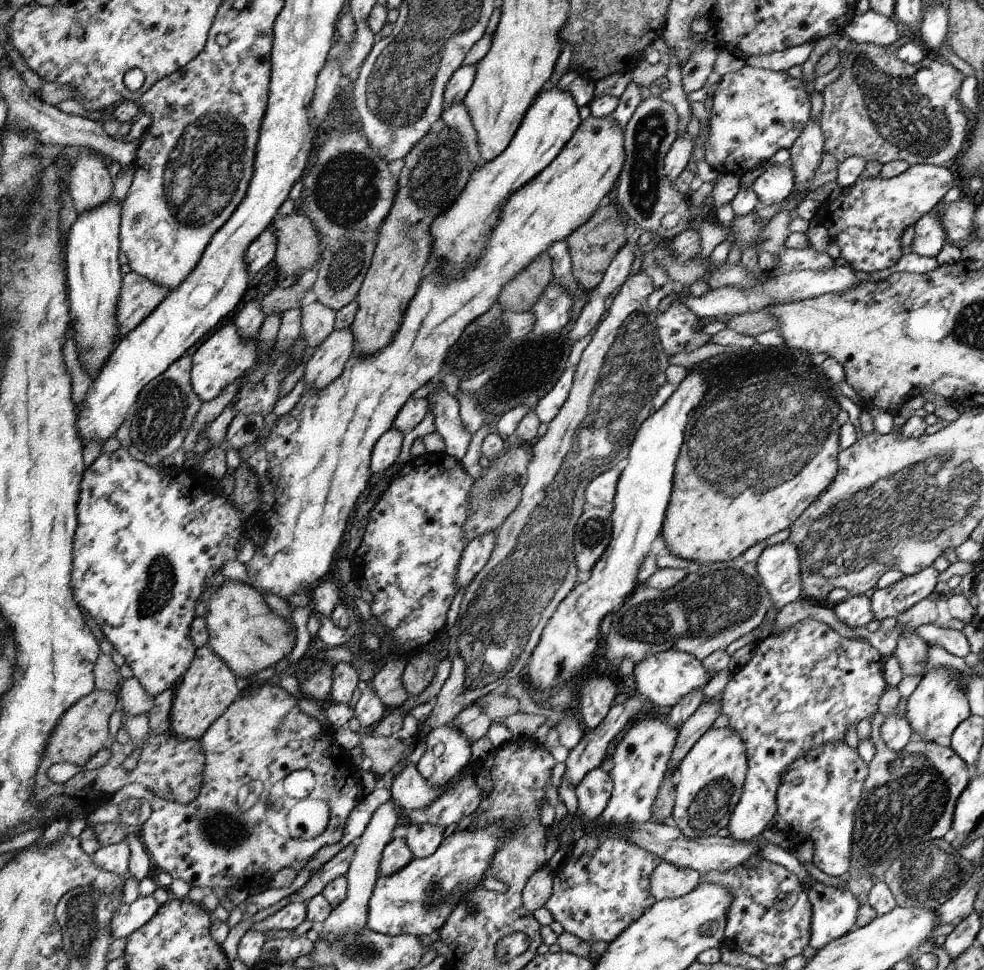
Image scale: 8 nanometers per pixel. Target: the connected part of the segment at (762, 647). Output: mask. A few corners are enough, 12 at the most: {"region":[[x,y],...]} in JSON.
{"region":[[806,618],[756,643],[720,714],[760,838],[784,772],[876,714],[883,658]]}

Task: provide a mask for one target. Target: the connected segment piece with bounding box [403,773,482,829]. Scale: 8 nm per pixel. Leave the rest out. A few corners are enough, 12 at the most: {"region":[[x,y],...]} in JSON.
{"region":[[474,777],[448,786],[434,804],[403,811],[412,825],[448,828],[470,816],[482,792]]}

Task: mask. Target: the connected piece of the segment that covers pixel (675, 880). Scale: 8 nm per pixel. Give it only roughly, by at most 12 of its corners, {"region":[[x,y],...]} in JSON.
{"region":[[661,861],[650,874],[656,901],[685,896],[702,882],[687,867]]}

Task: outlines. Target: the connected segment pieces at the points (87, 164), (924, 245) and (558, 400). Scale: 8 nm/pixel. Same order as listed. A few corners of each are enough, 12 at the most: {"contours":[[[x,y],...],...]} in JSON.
{"contours":[[[93,151],[72,166],[67,189],[77,214],[106,204],[112,180]],[[942,200],[915,224],[912,252],[937,257],[948,243]],[[569,365],[534,412],[549,424],[570,394],[577,366]]]}

